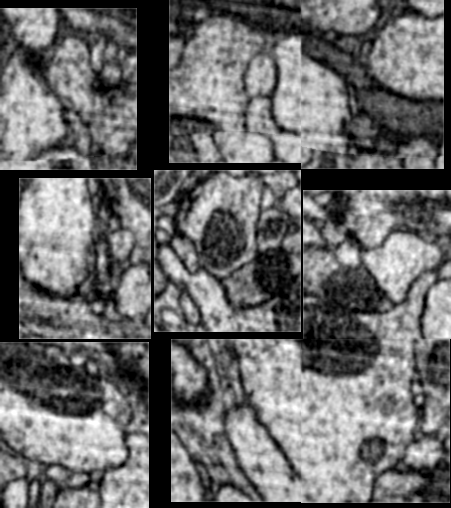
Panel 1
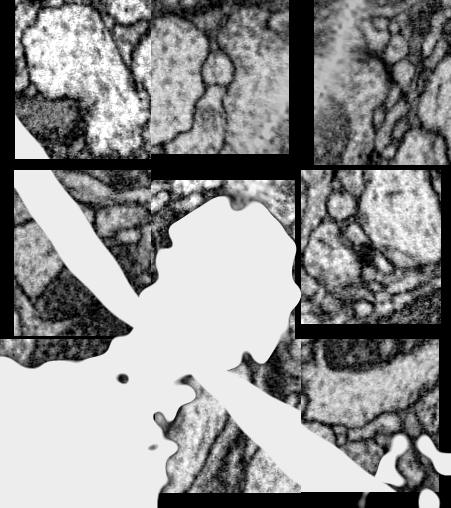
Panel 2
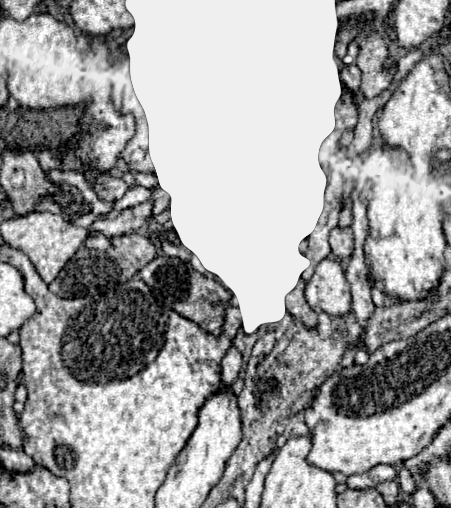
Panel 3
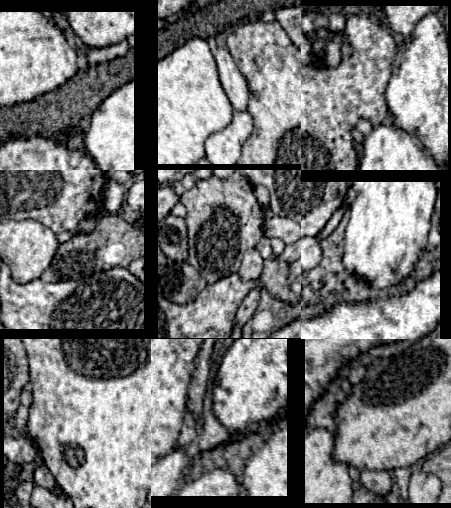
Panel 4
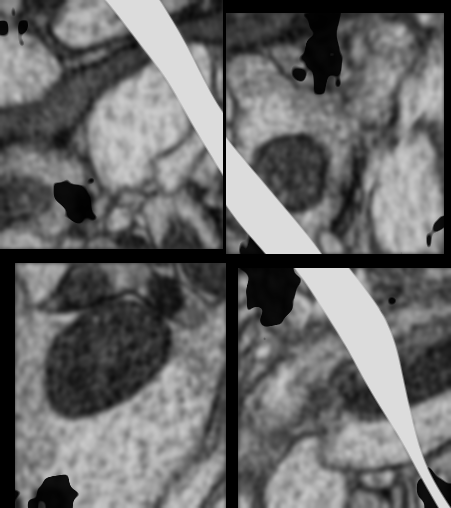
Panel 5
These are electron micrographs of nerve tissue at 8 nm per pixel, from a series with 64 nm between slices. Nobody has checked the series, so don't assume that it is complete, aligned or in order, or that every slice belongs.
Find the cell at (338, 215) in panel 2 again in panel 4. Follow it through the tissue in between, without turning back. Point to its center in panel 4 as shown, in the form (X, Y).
(308, 254)

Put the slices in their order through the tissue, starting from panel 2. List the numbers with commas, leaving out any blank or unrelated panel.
2, 3, 1, 5, 4

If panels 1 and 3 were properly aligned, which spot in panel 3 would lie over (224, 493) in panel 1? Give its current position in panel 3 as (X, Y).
(236, 502)

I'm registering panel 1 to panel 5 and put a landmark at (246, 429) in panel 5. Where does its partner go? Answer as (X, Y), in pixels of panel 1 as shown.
(217, 418)

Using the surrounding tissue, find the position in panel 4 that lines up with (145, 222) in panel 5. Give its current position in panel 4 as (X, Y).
(185, 208)

